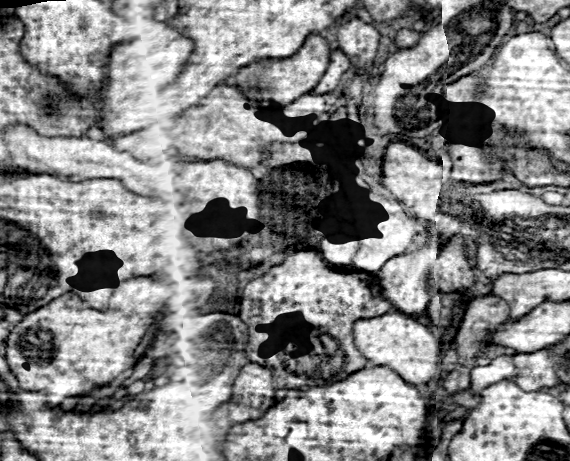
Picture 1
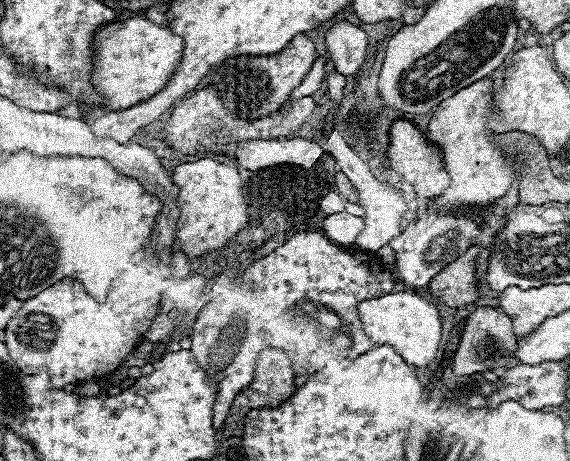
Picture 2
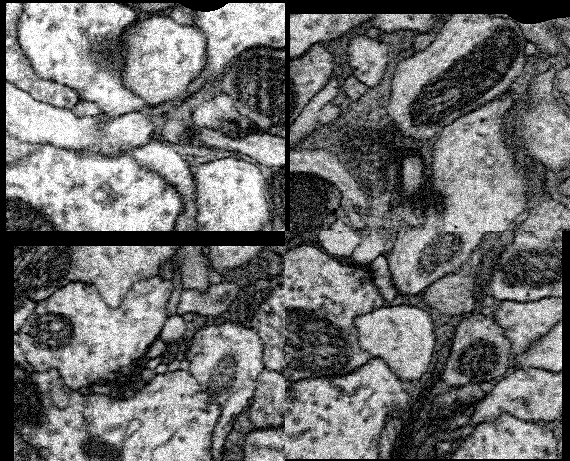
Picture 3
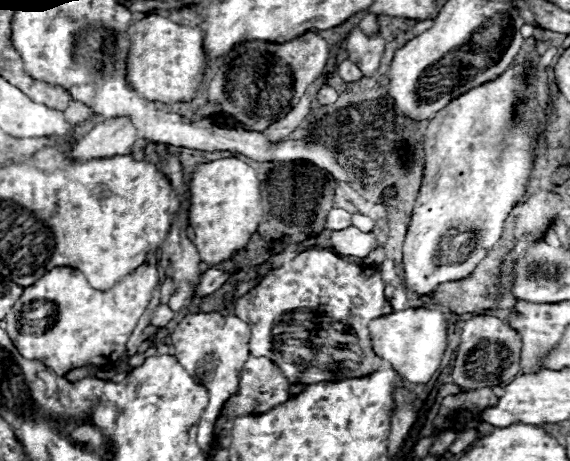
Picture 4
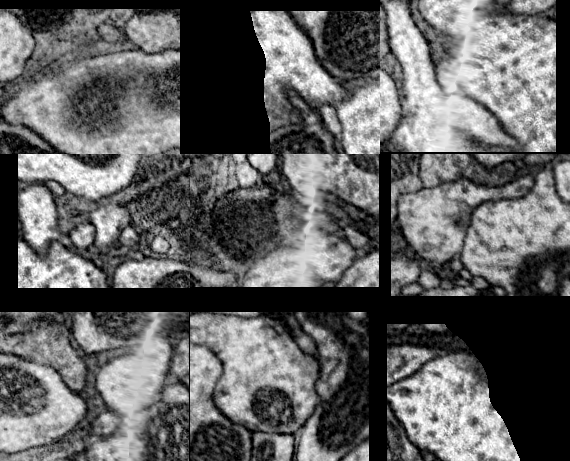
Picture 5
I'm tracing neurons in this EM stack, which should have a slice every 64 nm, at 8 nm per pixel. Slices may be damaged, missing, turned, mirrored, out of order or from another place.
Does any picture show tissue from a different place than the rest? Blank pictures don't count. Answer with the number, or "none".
none

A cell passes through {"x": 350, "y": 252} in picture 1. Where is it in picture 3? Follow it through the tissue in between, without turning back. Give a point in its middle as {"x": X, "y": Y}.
{"x": 340, "y": 242}

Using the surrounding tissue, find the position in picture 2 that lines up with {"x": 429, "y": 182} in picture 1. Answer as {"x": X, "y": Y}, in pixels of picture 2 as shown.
{"x": 430, "y": 160}

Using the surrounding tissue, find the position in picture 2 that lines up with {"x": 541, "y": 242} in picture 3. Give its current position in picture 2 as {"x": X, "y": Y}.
{"x": 549, "y": 230}

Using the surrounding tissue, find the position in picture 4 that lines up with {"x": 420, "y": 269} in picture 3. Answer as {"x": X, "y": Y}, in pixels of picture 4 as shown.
{"x": 429, "y": 271}

